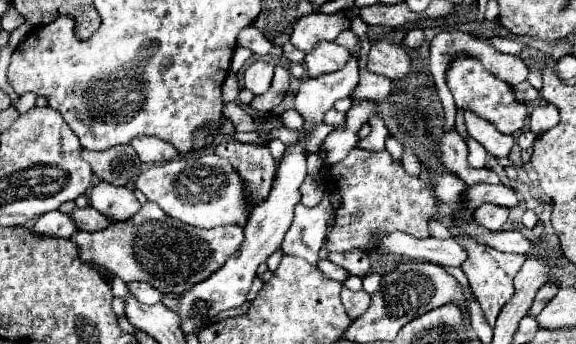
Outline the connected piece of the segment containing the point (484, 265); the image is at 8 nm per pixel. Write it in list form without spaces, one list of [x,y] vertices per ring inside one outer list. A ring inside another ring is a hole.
[[[456,238],[466,250],[468,250],[468,260],[462,264],[462,272],[468,276],[468,282],[470,282],[470,288],[476,296],[476,300],[480,302],[482,306],[482,312],[484,312],[484,318],[490,326],[494,326],[502,306],[512,298],[514,294],[514,286],[512,286],[512,280],[514,276],[518,274],[520,266],[524,264],[526,256],[524,254],[504,254],[504,252],[498,252],[490,246],[484,246],[484,244],[478,244],[474,240],[464,240],[464,238]]]

